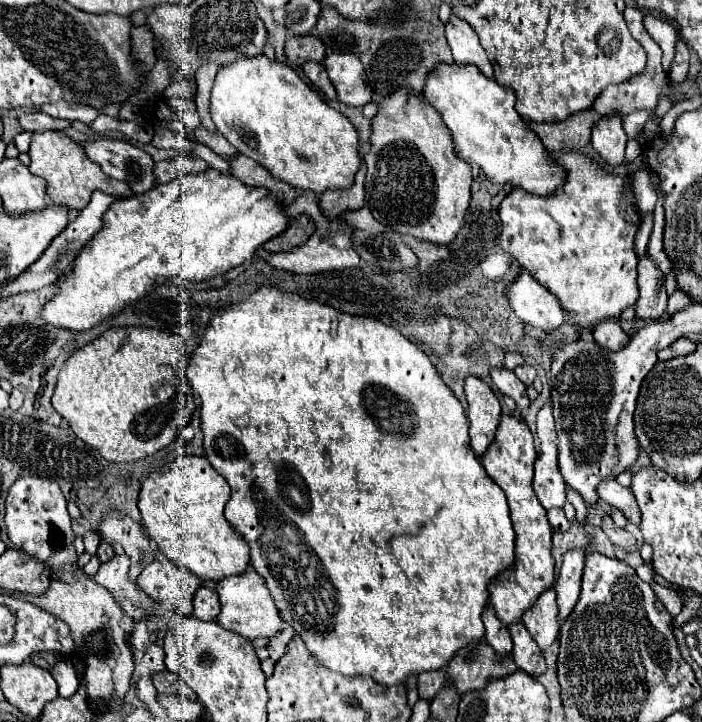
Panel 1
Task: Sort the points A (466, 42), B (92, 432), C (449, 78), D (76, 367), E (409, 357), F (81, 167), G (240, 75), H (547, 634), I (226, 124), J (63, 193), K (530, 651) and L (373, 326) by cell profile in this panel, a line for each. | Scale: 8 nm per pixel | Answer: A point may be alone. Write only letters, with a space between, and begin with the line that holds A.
A
B D
C
E L
F J
G I
H
K

